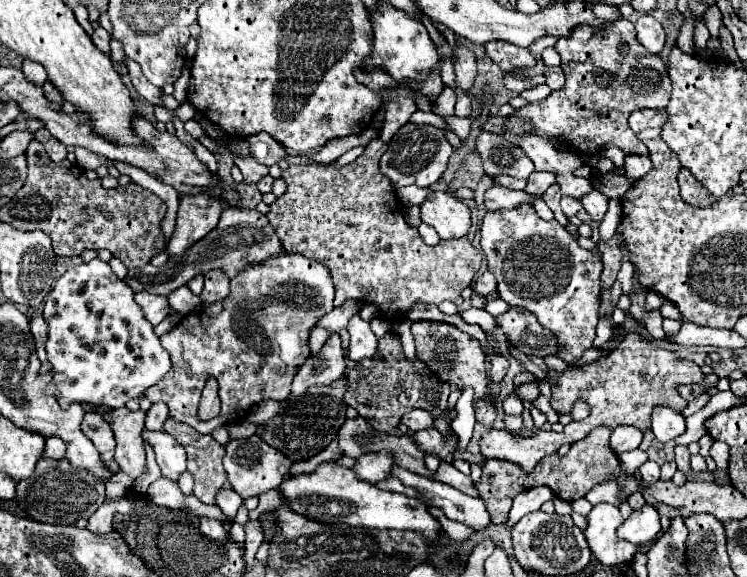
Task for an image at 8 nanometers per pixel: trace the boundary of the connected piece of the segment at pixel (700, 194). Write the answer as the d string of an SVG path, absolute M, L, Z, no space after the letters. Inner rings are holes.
M680 169L680 175L678 175L678 181L680 181L680 195L684 201L688 201L690 205L694 207L710 207L716 199L704 189L704 185L694 177L690 175L690 169Z

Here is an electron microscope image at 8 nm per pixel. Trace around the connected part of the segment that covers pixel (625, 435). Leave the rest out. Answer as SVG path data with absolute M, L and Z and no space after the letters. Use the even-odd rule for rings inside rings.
M622 425L622 427L616 427L610 437L610 447L616 451L616 453L622 453L622 451L632 451L640 445L642 441L642 431L638 431L636 427L628 427L628 425Z

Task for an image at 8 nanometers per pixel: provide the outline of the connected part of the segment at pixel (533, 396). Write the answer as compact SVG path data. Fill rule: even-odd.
M536 381L532 383L526 383L526 385L520 385L514 389L514 395L520 399L520 401L536 401L540 397L540 387Z

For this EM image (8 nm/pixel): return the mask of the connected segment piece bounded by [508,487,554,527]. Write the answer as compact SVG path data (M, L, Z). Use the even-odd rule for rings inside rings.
M534 487L528 489L528 493L520 493L518 497L514 497L514 505L510 509L510 517L508 517L508 525L512 527L516 521L520 521L524 515L538 511L542 503L550 501L554 495L550 493L550 489L544 487Z

